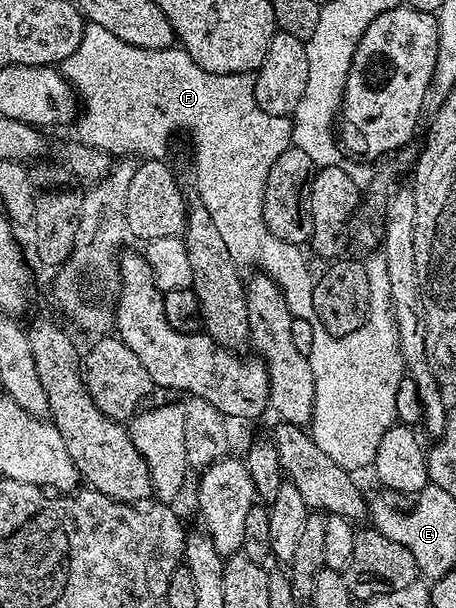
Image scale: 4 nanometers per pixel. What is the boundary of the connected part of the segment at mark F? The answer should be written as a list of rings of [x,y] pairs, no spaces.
[[[87,23],[84,26],[81,45],[77,45],[75,52],[62,63],[61,70],[67,76],[67,82],[75,88],[78,98],[81,100],[81,114],[77,119],[77,128],[79,127],[78,138],[89,147],[96,147],[98,151],[106,151],[112,157],[136,157],[135,155],[139,155],[138,157],[142,157],[143,159],[163,159],[166,156],[167,146],[171,143],[171,138],[178,131],[188,131],[191,134],[191,143],[195,146],[195,185],[199,189],[200,199],[198,200],[205,209],[209,209],[209,217],[213,217],[213,222],[217,224],[217,230],[220,231],[221,238],[225,240],[225,246],[229,249],[229,253],[233,256],[235,262],[239,264],[240,268],[260,267],[263,270],[260,272],[266,278],[273,280],[281,289],[281,293],[286,299],[287,308],[291,311],[292,318],[307,320],[313,327],[312,352],[308,356],[314,379],[314,417],[309,424],[310,436],[321,447],[323,453],[326,453],[334,463],[337,463],[339,467],[346,469],[350,473],[357,473],[357,470],[365,467],[370,468],[375,462],[377,448],[381,443],[381,439],[388,432],[388,429],[396,424],[397,388],[407,371],[406,363],[400,349],[395,311],[391,308],[391,292],[386,289],[380,289],[380,291],[379,289],[373,289],[371,291],[370,311],[366,315],[361,328],[353,330],[352,333],[338,336],[333,335],[321,325],[320,319],[316,317],[316,309],[313,304],[315,279],[313,278],[313,274],[311,275],[310,269],[307,268],[307,259],[303,256],[304,248],[297,243],[281,241],[273,233],[269,233],[269,229],[265,225],[265,217],[263,216],[265,181],[269,177],[269,169],[273,169],[277,157],[281,157],[281,153],[285,153],[285,149],[292,146],[290,118],[285,115],[270,115],[269,113],[265,113],[265,109],[261,109],[261,105],[257,105],[254,74],[218,75],[217,73],[209,73],[205,69],[201,69],[201,65],[197,65],[197,61],[193,61],[193,57],[189,57],[189,53],[180,49],[178,46],[172,45],[166,47],[163,51],[141,49],[137,45],[129,45],[125,41],[121,41],[121,37],[113,37],[113,33],[109,33],[109,29],[101,29],[101,25],[97,25],[96,23]]]

